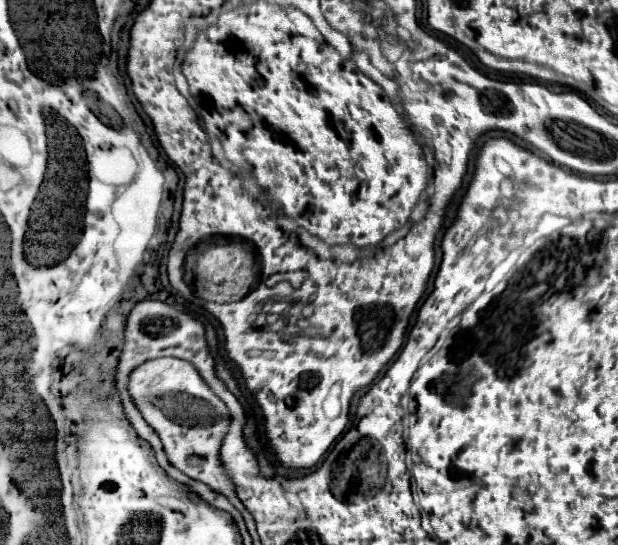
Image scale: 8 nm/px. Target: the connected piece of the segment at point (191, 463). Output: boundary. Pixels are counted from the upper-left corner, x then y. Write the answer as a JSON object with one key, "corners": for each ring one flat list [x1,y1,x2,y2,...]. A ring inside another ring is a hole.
{"corners":[[154,358,154,360,148,360,146,364,140,364,132,372,132,376,130,376,130,394,132,394,138,410,146,418,146,422,160,434,160,440,162,440,164,450,168,454,168,460,178,470,186,472,190,478,202,480,210,488,216,488,216,492,222,492,224,496,228,496,228,500,232,502,238,494,234,494,236,490,234,490,232,478,230,478,226,466,220,460,222,440,224,440,224,436,226,436,226,432,230,428,232,418,230,418,230,412,228,412,226,404,206,384,206,380,196,370,196,366,190,364,188,360,180,360,180,358]]}

